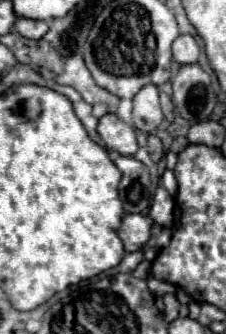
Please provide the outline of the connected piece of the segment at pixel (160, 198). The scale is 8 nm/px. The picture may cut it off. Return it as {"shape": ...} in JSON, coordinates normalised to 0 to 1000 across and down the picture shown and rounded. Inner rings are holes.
{"shape":[[[699,560],[655,650],[717,680],[761,680],[761,632],[770,632],[770,596],[743,584],[726,560]]]}

